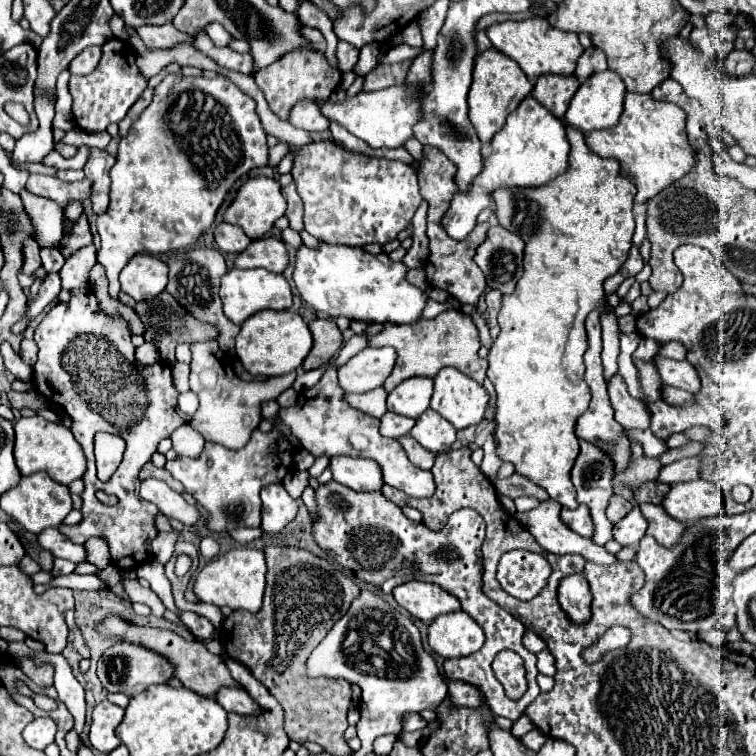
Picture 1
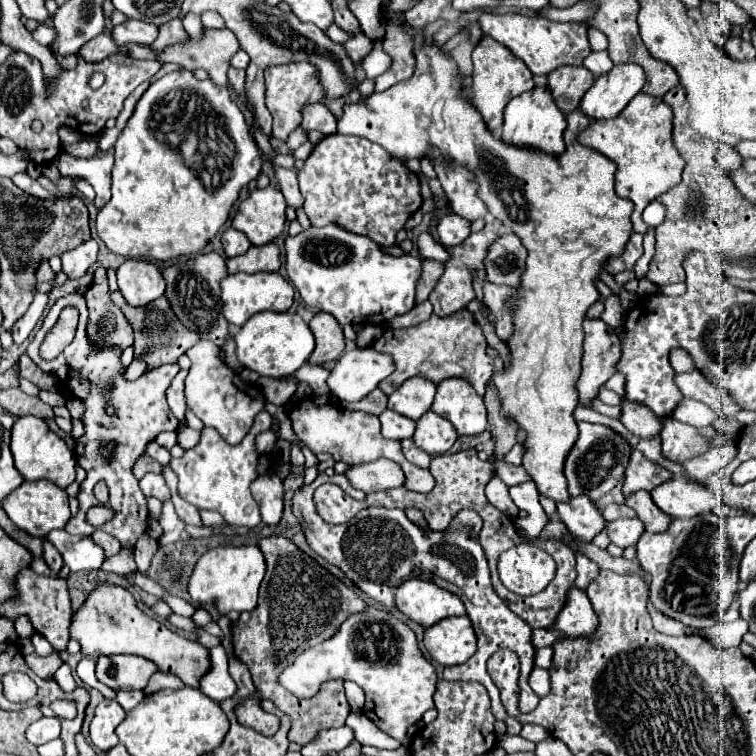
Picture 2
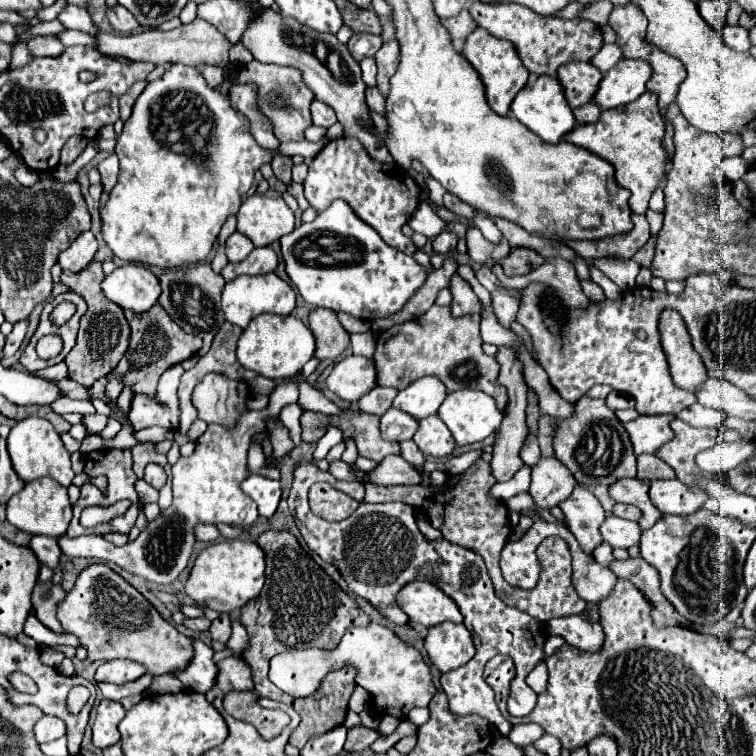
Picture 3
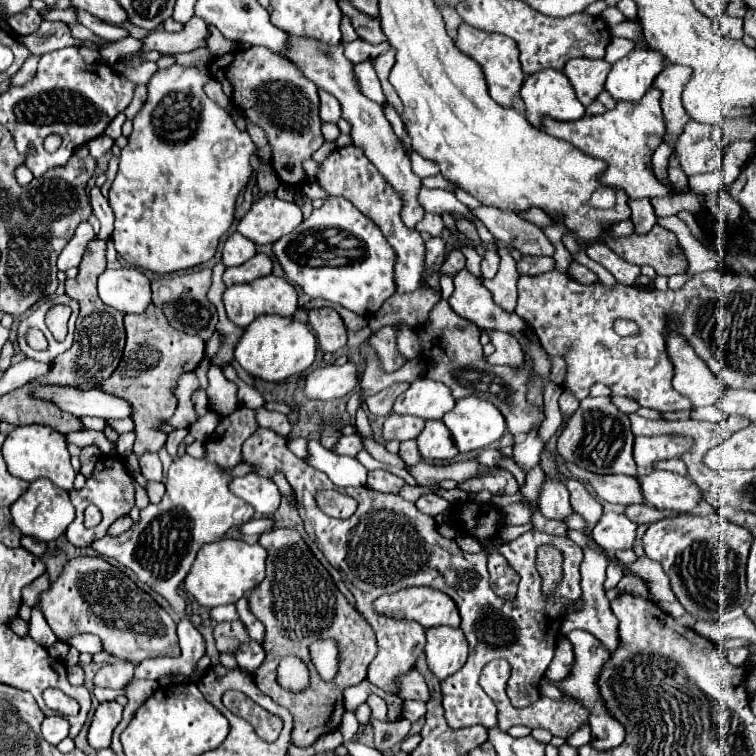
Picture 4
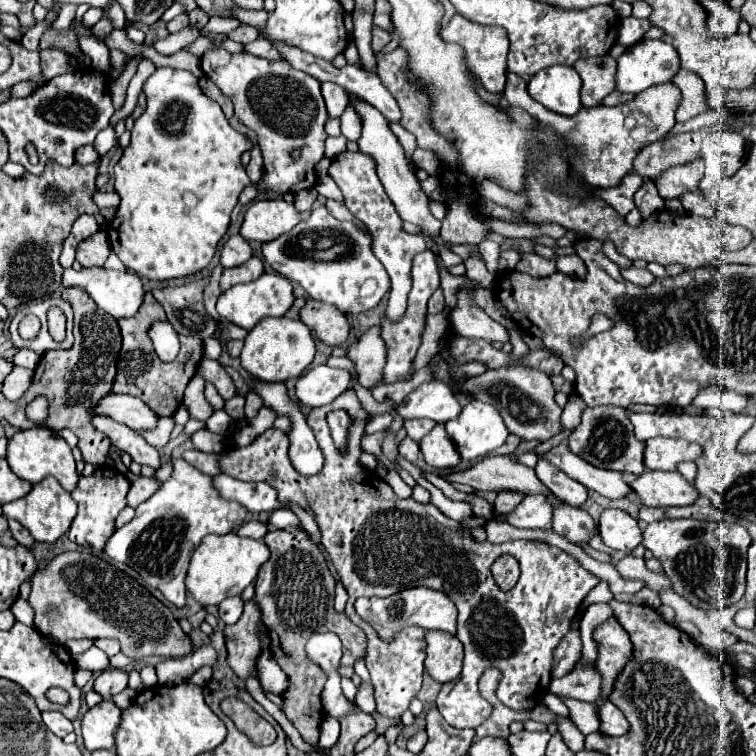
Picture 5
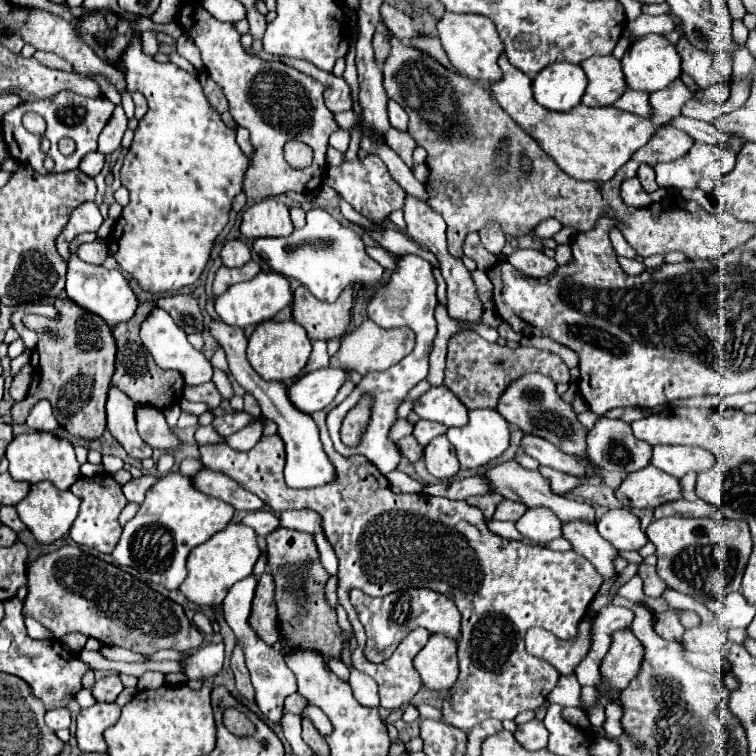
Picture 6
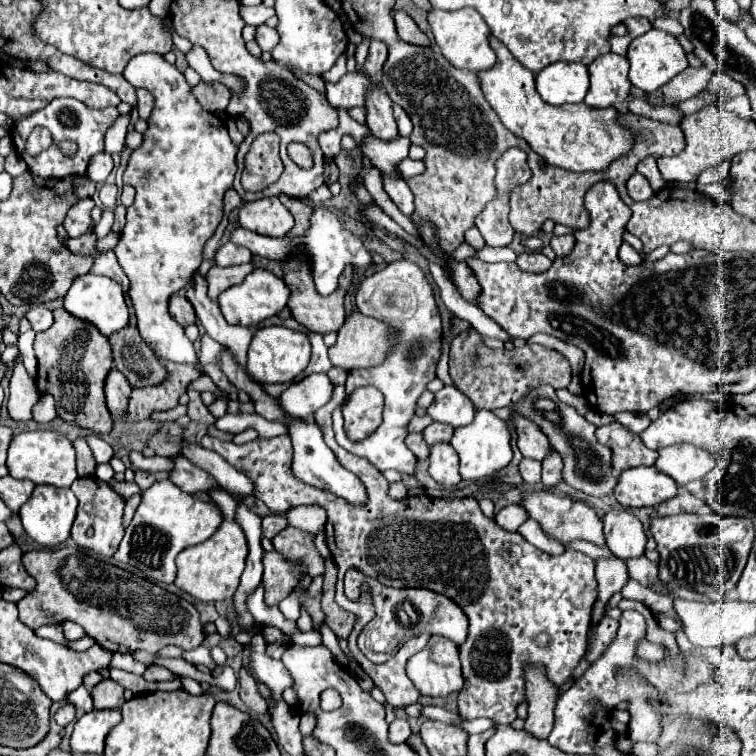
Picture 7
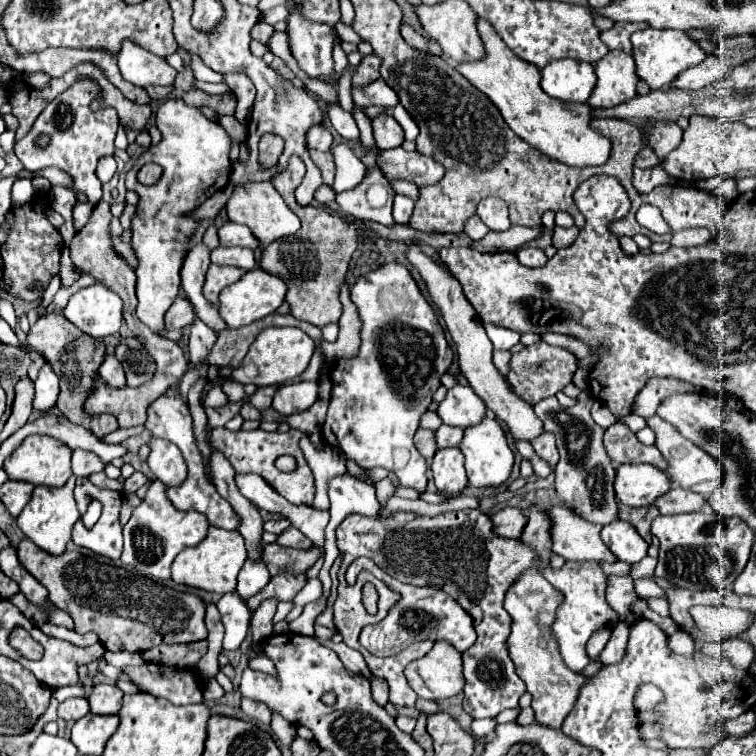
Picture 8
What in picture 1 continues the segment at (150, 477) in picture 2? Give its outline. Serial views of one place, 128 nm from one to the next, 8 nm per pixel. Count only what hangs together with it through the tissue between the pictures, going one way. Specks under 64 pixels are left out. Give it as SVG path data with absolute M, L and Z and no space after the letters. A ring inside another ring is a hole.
M154 478L142 480L140 496L144 500L150 500L152 504L156 504L158 510L162 514L166 514L168 518L178 518L186 526L192 526L202 520L202 514L196 506L190 506L178 492L174 492L168 484L164 484L160 480L154 480Z

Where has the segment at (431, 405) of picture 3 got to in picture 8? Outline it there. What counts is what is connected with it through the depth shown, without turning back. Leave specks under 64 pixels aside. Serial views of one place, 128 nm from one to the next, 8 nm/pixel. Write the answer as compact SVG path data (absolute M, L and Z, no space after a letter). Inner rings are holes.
M456 384L454 388L448 390L446 398L440 402L438 416L450 426L470 428L484 420L486 404L478 400L478 394L470 386Z

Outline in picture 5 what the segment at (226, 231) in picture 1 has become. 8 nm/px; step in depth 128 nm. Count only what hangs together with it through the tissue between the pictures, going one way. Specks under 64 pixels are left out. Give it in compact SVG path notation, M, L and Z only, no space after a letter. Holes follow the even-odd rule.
M230 236L224 242L220 256L222 256L220 262L224 268L234 268L234 266L240 266L252 258L252 248L242 236Z

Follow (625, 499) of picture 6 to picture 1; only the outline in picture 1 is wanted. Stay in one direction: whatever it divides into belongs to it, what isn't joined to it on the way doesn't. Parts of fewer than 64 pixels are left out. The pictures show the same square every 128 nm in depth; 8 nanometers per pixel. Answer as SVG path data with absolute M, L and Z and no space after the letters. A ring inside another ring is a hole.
M702 478L690 482L672 484L662 508L680 522L692 522L708 516L716 516L722 506L722 490Z

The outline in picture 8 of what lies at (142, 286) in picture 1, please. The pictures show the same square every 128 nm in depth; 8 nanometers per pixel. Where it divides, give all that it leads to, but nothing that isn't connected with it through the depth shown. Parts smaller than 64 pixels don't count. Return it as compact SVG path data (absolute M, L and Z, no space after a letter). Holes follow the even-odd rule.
M102 284L88 286L76 292L64 316L82 332L92 338L104 338L118 334L122 324L122 300Z

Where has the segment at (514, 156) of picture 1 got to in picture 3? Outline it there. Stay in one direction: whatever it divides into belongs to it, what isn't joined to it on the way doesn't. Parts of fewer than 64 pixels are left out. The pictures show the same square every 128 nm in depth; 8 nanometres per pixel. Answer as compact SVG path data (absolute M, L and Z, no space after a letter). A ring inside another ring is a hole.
M538 76L536 80L530 80L514 98L512 106L510 106L512 114L524 124L528 126L532 132L536 132L544 142L556 144L560 142L560 138L570 132L576 126L574 120L574 110L566 104L566 96L562 92L562 84L558 84L556 78L550 76ZM450 232L438 234L438 236L432 240L432 250L434 250L436 254L442 254L442 256L446 256L446 254L450 254L450 252L454 250L456 242L458 242L458 238L456 238L454 234L450 234Z

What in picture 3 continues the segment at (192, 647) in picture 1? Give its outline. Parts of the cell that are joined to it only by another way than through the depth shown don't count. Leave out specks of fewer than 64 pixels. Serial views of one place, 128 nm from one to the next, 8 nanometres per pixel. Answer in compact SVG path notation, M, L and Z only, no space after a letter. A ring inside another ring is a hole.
M90 564L84 568L64 600L58 602L58 622L66 632L76 634L88 650L88 660L126 658L144 664L146 672L170 674L184 668L192 658L192 642L166 622L158 610L108 564Z

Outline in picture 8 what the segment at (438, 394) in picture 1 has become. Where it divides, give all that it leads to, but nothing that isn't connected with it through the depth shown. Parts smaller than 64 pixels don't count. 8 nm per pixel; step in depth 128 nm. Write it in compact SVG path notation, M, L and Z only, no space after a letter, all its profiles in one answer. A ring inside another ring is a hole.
M484 418L482 424L466 428L464 440L460 442L460 450L462 450L464 458L466 458L464 466L466 466L470 486L494 488L494 486L504 484L510 478L512 466L514 466L514 454L512 454L508 442L506 442L502 426L494 418Z

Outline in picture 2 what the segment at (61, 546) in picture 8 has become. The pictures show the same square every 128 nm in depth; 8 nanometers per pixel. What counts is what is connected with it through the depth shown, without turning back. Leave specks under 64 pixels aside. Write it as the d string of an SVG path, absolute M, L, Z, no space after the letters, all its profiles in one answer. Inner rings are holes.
M36 480L36 482L24 482L14 492L10 492L4 498L2 508L6 510L8 518L20 530L28 532L30 536L44 538L48 532L52 532L56 528L64 528L68 524L68 520L70 520L70 508L68 508L68 514L64 514L64 504L68 506L68 494L66 494L66 490L62 490L60 486L56 486L50 480Z

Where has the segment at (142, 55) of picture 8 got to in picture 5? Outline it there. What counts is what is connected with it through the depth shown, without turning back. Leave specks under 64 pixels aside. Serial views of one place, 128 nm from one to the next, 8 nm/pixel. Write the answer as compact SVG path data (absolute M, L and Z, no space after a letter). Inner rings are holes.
M156 68L144 82L142 92L148 98L148 106L134 122L132 142L124 148L114 168L114 186L122 202L106 232L114 254L138 276L152 280L184 278L202 272L212 262L216 246L228 230L230 212L238 204L238 194L250 184L246 168L240 162L242 152L250 150L250 142L228 124L222 108L204 96L198 78L188 70ZM158 320L152 324L150 332L148 332L152 344L154 344L154 350L158 354L158 358L162 362L172 362L178 352L180 352L180 338L178 334L174 332L174 326L168 324L168 320Z

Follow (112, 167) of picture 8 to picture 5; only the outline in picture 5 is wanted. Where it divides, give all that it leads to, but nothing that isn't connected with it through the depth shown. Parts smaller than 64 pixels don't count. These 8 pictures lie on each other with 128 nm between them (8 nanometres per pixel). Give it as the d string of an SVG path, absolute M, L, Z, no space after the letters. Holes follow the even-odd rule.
M82 146L78 152L76 152L76 162L78 164L94 164L98 162L98 152L92 148L92 146Z

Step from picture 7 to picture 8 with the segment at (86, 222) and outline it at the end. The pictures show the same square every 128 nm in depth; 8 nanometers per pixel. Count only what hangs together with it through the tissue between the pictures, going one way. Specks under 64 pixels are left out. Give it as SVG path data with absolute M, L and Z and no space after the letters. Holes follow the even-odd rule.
M78 202L74 206L74 228L76 230L80 230L88 222L90 212L92 212L92 204L90 202Z

